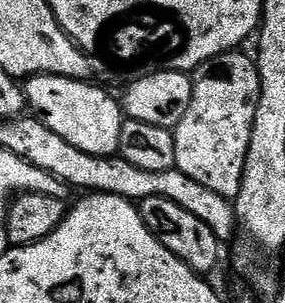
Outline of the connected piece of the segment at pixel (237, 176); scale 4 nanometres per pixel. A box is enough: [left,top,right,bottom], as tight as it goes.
[172,51,261,199]

